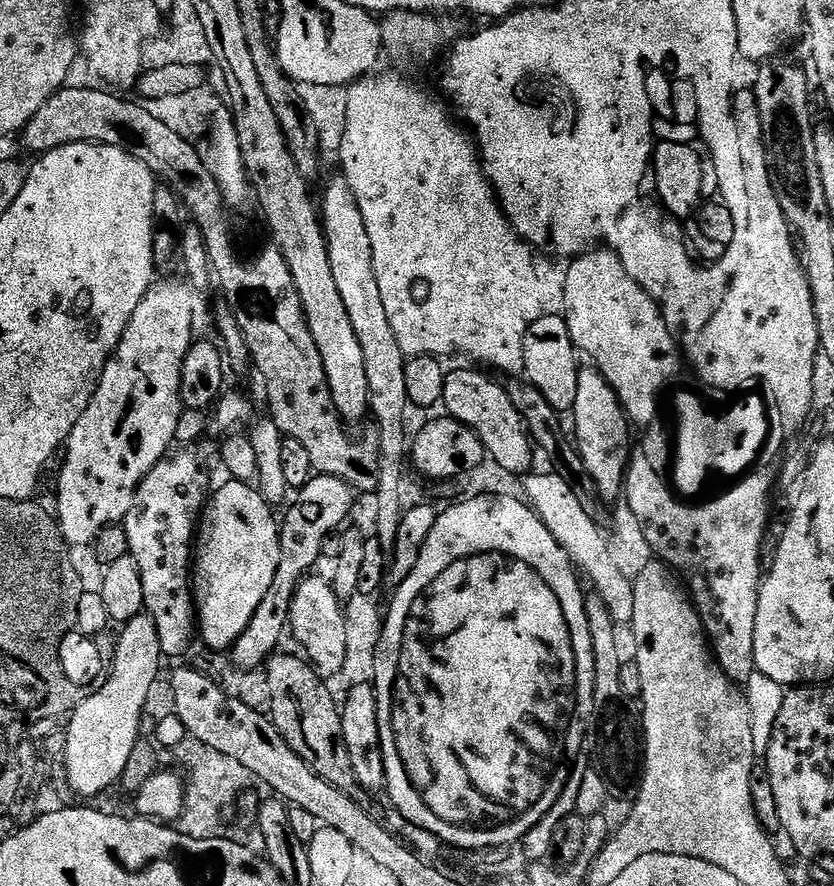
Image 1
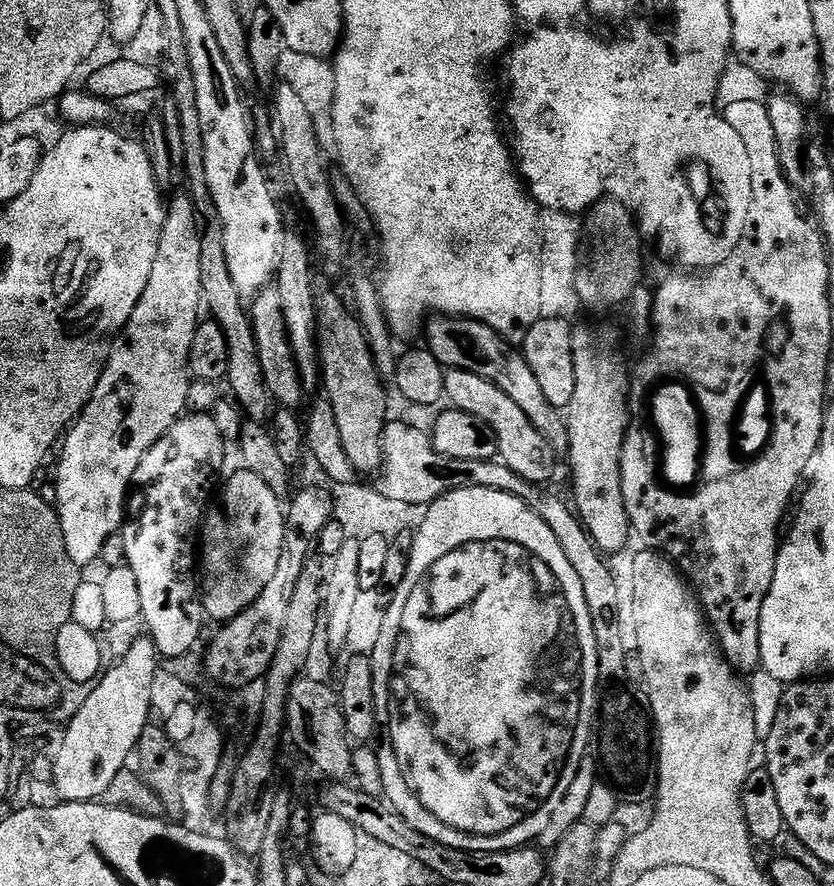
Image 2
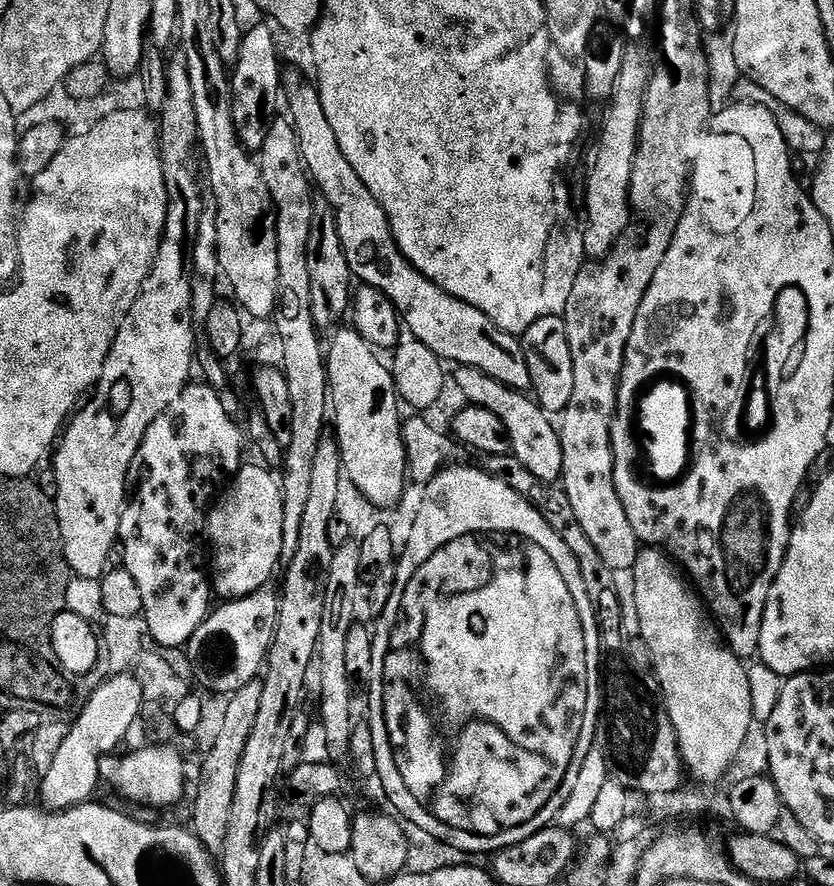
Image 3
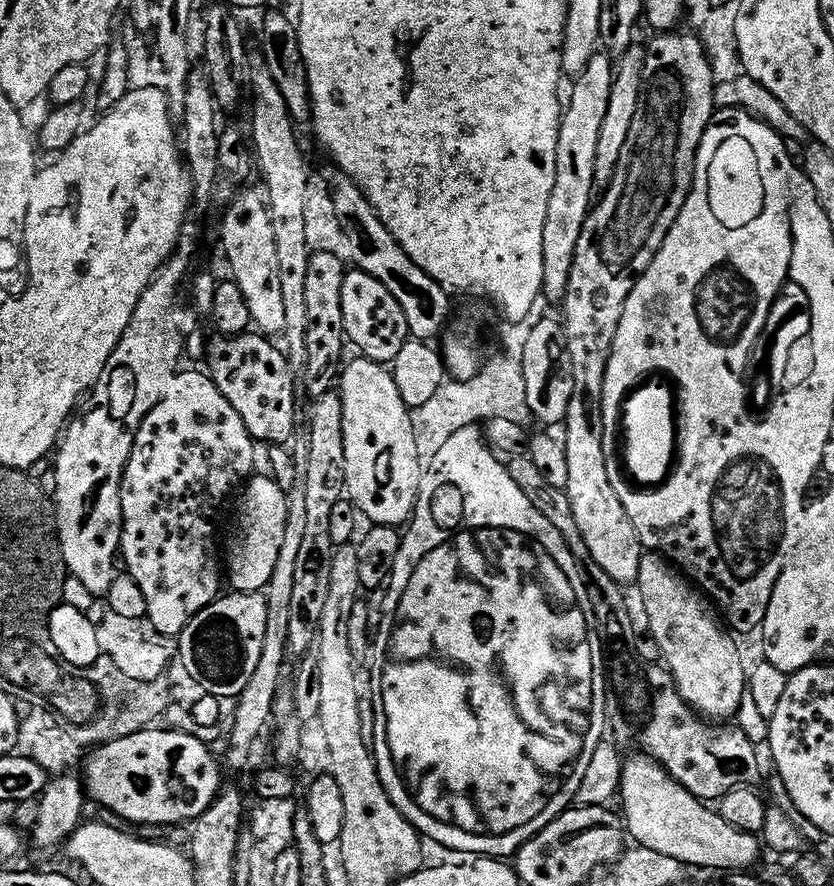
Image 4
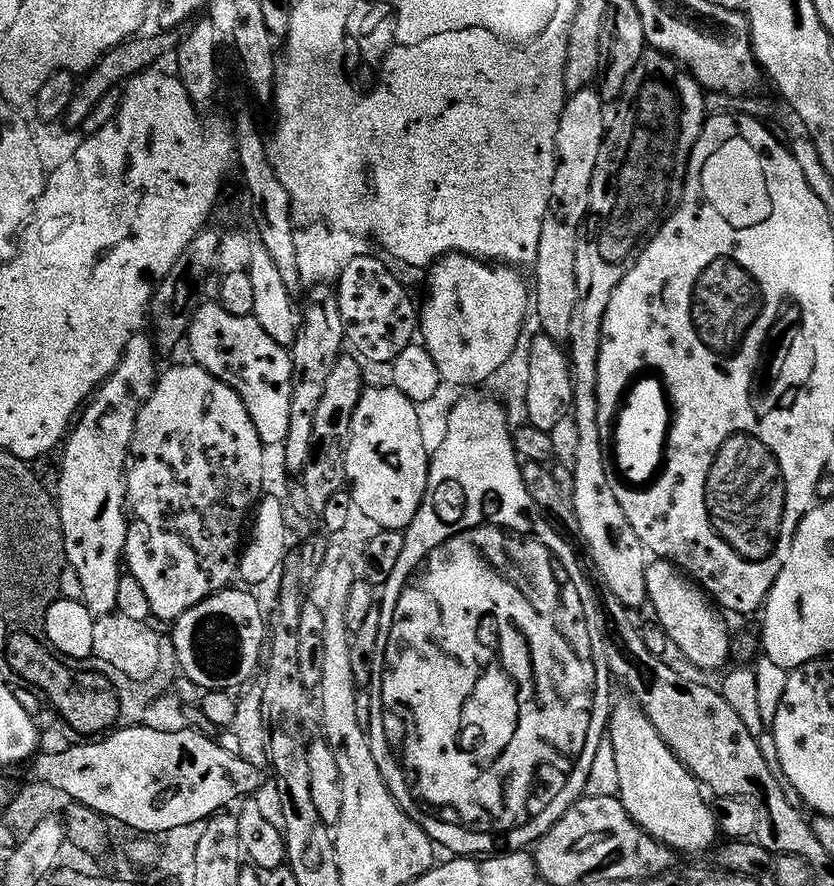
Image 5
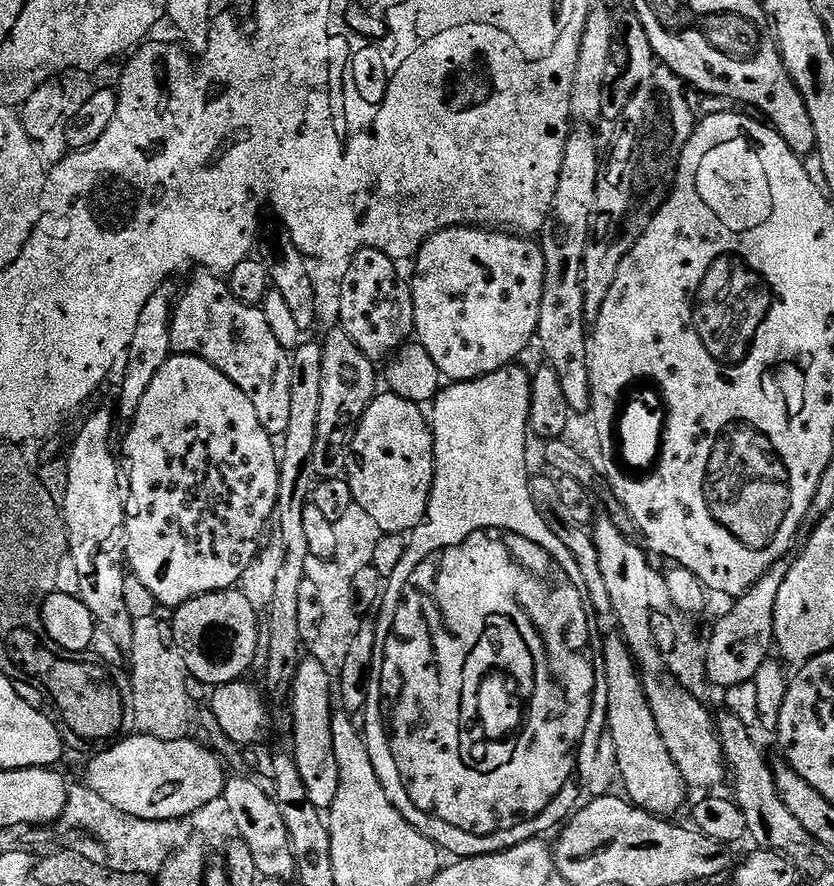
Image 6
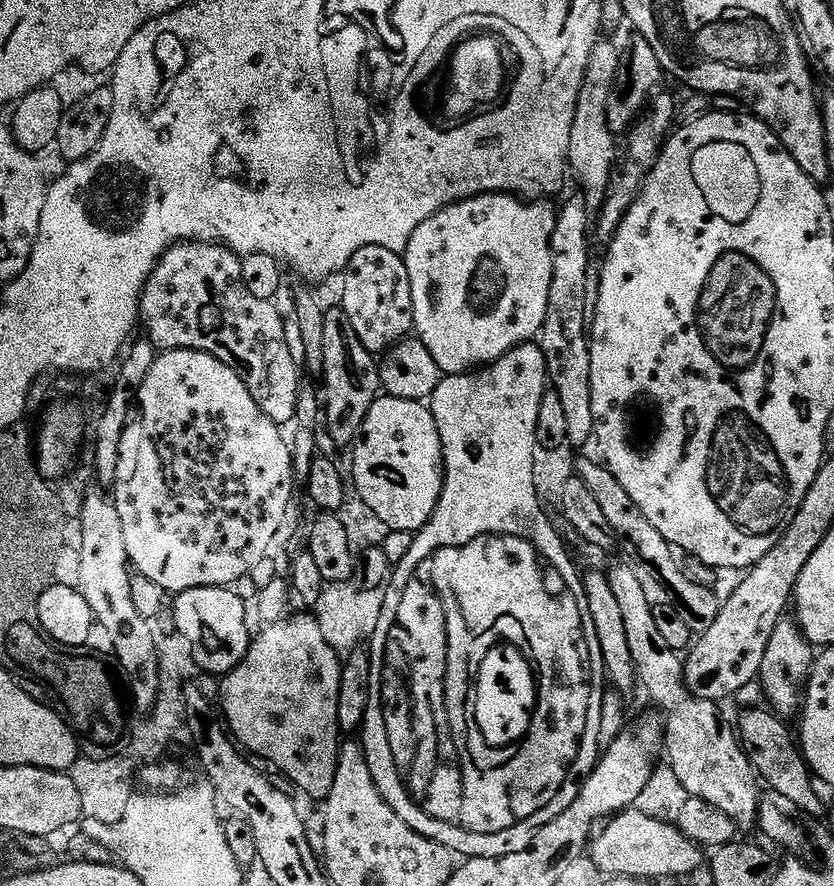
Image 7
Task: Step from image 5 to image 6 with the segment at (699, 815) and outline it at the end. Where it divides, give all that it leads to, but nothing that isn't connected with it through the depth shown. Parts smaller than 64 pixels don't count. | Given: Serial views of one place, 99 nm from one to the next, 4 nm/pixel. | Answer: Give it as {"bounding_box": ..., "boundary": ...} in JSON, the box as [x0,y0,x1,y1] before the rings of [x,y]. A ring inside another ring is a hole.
{"bounding_box":[602,634,686,818],"boundary":[[[608,634],[603,637],[604,672],[602,668],[602,692],[608,695],[608,712],[606,708],[606,730],[614,736],[617,762],[619,764],[619,779],[624,780],[627,799],[640,808],[663,818],[675,817],[674,814],[684,804],[686,785],[674,758],[670,758],[670,750],[666,750],[666,742],[662,742],[662,734],[658,730],[658,722],[654,722],[654,714],[650,710],[650,702],[646,698],[644,682],[640,675],[640,666],[632,656],[628,643],[619,634]]]}

